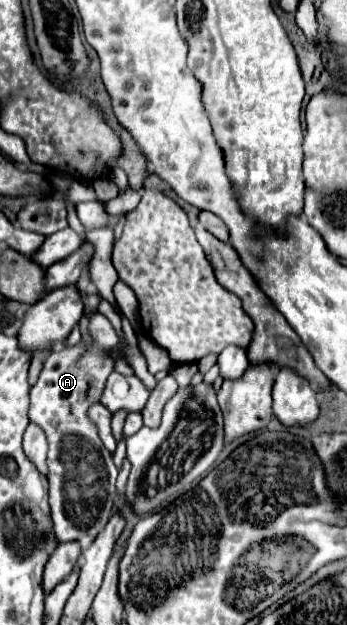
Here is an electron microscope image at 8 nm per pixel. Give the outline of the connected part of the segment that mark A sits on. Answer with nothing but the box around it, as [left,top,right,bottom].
[29,314,119,542]

